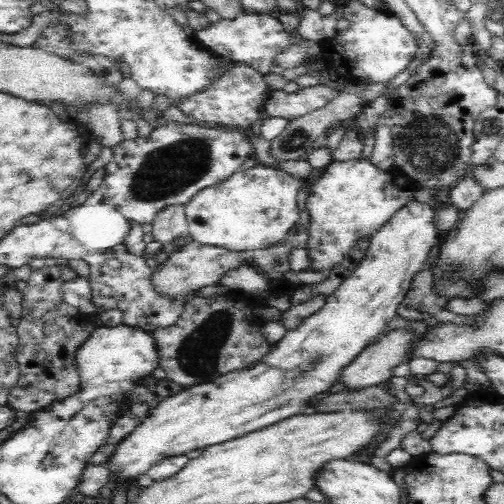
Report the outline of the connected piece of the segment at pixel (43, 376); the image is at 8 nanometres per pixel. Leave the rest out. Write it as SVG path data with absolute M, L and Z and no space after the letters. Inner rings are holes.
M59 264L34 270L26 287L22 291L22 311L20 324L15 328L19 337L19 344L16 348L16 358L19 362L19 379L16 386L12 388L7 398L7 405L14 410L22 412L36 412L48 408L52 402L64 400L67 396L80 390L80 377L76 369L76 352L82 344L94 333L98 326L91 316L83 316L71 306L68 306L61 297L60 285L64 283L61 279Z

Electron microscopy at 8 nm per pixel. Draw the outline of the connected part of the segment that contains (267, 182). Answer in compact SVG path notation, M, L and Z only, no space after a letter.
M258 162L248 169L239 168L226 180L200 189L185 206L185 218L193 241L231 251L253 252L278 244L299 220L297 203L302 180L282 169Z

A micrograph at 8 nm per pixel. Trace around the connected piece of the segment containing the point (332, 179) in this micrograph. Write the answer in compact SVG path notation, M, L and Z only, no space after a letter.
M370 156L354 160L332 160L320 180L310 188L306 208L310 214L308 271L322 272L340 265L357 241L371 237L420 190L420 185L394 167L380 170Z

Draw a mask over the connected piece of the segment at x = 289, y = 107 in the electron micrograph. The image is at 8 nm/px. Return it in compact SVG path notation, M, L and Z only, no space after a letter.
M315 85L294 93L271 91L270 98L264 103L264 110L268 116L282 117L286 120L296 120L308 112L324 108L327 102L337 95L330 87Z

